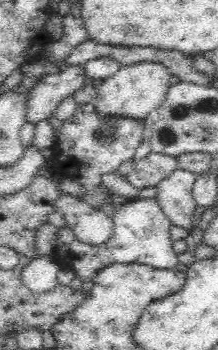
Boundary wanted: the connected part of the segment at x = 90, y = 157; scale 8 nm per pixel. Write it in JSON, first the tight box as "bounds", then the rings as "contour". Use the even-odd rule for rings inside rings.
{"bounds":[51,103,146,213],"contour":[[[93,103],[78,105],[75,114],[64,120],[63,128],[56,133],[56,145],[52,148],[51,156],[51,174],[66,175],[73,178],[75,182],[81,182],[87,189],[87,196],[83,196],[82,200],[97,210],[106,210],[111,213],[119,206],[133,201],[118,195],[112,200],[110,190],[102,186],[101,176],[109,172],[113,173],[125,161],[133,157],[146,134],[144,121],[127,117],[107,118],[95,111]]]}

